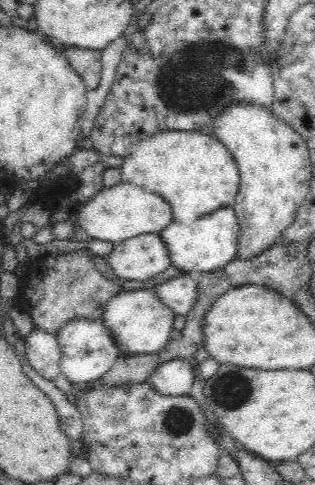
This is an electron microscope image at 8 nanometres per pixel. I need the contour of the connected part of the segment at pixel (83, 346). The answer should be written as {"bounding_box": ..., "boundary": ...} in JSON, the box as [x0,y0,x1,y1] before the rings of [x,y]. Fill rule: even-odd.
{"bounding_box":[57,319,121,386],"boundary":[[[102,319],[70,320],[59,330],[57,338],[61,348],[60,372],[73,386],[101,378],[121,356]]]}

